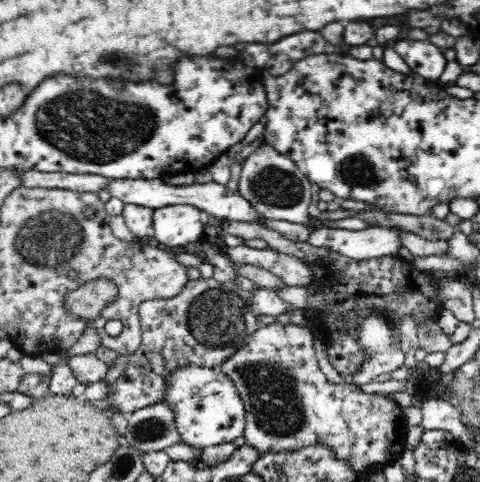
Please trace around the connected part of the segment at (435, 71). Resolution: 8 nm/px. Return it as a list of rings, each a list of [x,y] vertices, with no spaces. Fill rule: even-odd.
[[[400,38],[394,41],[392,48],[400,55],[403,64],[410,67],[416,75],[428,80],[439,80],[439,76],[444,72],[447,60],[440,47],[430,41]]]

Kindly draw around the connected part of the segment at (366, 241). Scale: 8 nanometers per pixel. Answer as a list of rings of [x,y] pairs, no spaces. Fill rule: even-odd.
[[[368,226],[361,230],[347,230],[342,228],[320,227],[311,228],[310,240],[312,246],[329,248],[334,252],[339,252],[347,258],[354,260],[370,260],[378,256],[397,254],[401,247],[401,236],[407,233],[403,228],[397,226]]]

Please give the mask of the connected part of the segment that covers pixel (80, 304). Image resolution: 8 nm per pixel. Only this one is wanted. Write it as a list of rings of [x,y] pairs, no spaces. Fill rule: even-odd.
[[[98,279],[66,295],[66,309],[86,321],[99,316],[104,306],[114,301],[118,287],[108,279]]]

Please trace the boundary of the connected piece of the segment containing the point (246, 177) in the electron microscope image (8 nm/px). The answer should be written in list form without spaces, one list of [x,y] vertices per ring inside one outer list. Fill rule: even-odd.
[[[267,140],[260,141],[259,146],[240,164],[238,194],[250,203],[250,207],[272,220],[288,220],[294,224],[303,224],[307,228],[315,223],[308,213],[312,202],[312,186],[297,164],[285,154],[278,152]]]

